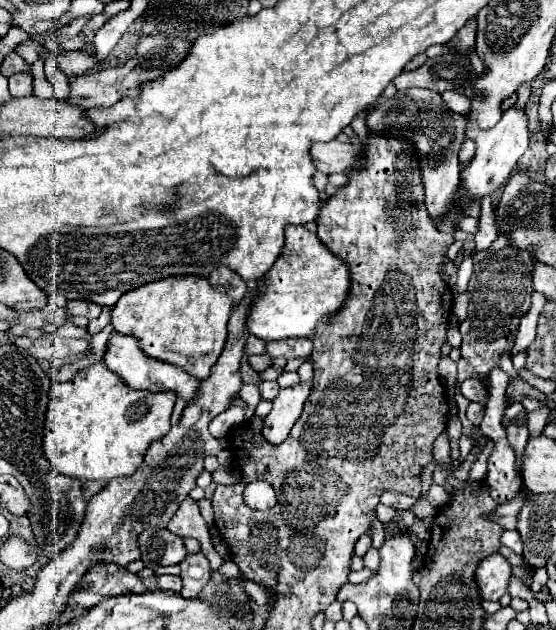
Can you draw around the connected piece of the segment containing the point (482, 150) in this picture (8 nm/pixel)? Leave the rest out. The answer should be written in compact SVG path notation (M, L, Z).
M506 110L500 118L500 122L490 128L490 130L481 130L477 126L477 122L468 122L466 127L466 137L476 142L476 156L472 158L472 162L462 170L460 174L460 184L456 188L456 192L452 194L452 210L434 220L436 228L440 232L446 232L446 234L454 234L458 232L458 220L464 216L464 206L474 202L474 200L482 200L484 196L490 196L494 194L500 186L506 184L506 180L512 176L518 160L522 158L522 154L528 150L528 138L530 138L530 132L528 132L528 120L526 120L526 114L524 112L518 112L518 110Z

